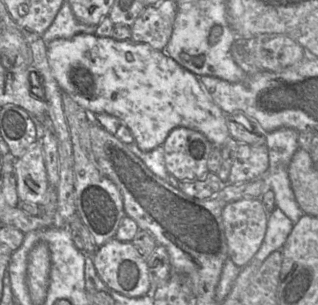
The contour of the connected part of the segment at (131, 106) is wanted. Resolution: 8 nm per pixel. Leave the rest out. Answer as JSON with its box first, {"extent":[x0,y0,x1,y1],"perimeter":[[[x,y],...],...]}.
{"extent":[47,33,230,152],"perimeter":[[[80,33],[49,42],[47,57],[52,75],[63,93],[90,115],[107,113],[119,118],[130,130],[138,148],[144,152],[161,146],[170,131],[177,127],[196,130],[217,147],[230,137],[225,113],[208,96],[199,77],[180,66],[164,51],[156,50],[147,43]]]}

